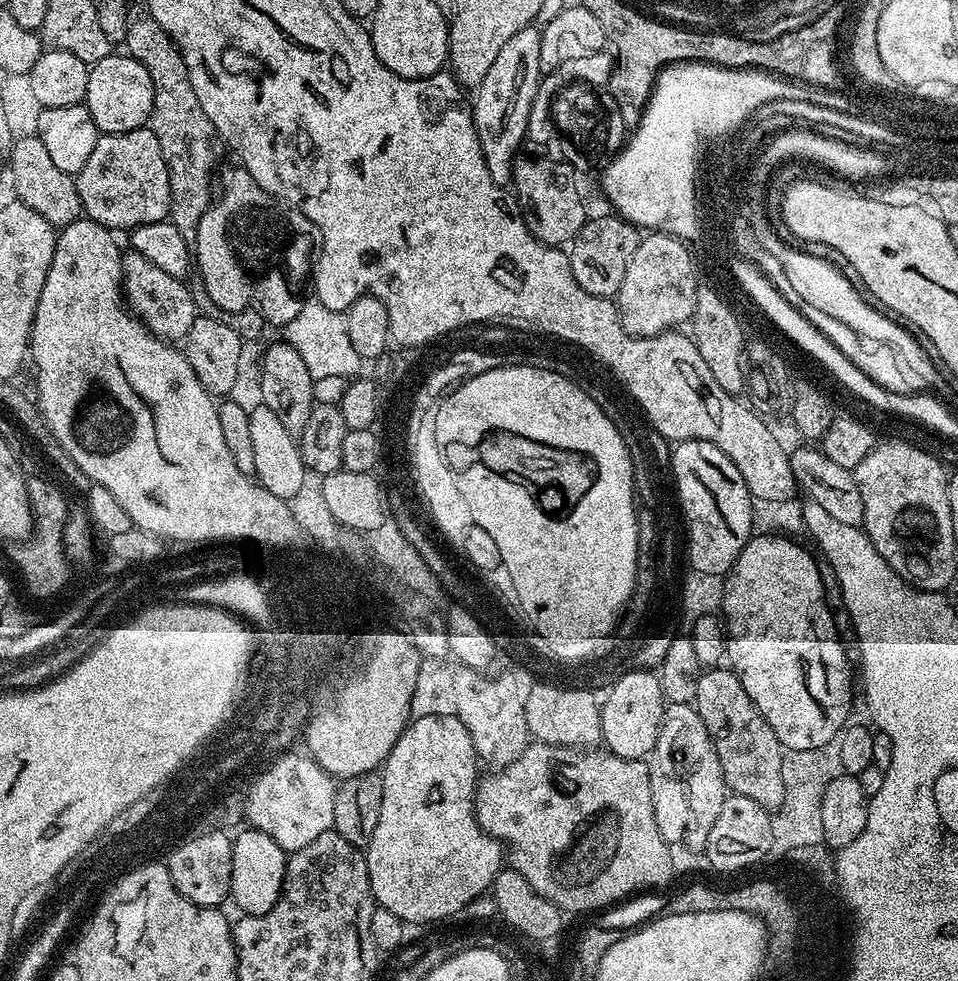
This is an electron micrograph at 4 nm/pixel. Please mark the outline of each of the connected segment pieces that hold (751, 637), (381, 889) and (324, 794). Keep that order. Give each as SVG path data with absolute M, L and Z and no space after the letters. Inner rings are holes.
M780 534L753 535L742 550L742 554L738 554L732 571L727 573L724 581L722 620L726 625L726 656L730 661L730 667L742 682L746 694L750 694L754 706L758 706L762 718L766 718L766 722L770 722L770 730L774 730L774 734L778 734L778 742L786 750L814 750L818 746L833 743L849 723L848 711L852 708L852 672L848 669L848 656L844 653L843 646L839 644L842 637L836 632L830 610L827 608L822 578L819 577L820 564L802 545L795 544L792 540L795 539L785 538Z
M439 714L413 719L408 727L405 728L404 733L398 738L394 750L390 750L387 760L385 760L382 765L382 775L384 777L382 814L378 814L378 826L375 828L374 834L370 838L366 849L370 886L372 887L372 899L376 901L379 907L390 910L390 914L394 914L399 920L403 920L409 925L428 924L431 920L444 920L447 916L454 915L455 912L457 912L457 914L463 913L466 905L474 898L478 898L481 889L492 886L493 880L501 872L501 841L493 840L487 832L483 832L480 829L480 823L476 821L476 810L474 807L476 786L478 783L476 764L478 765L476 747L472 744L470 734L466 730L466 726L463 722L460 721L460 717L455 714L449 714L449 716Z
M289 757L276 764L268 776L260 777L252 789L248 812L258 831L270 834L284 853L291 854L314 842L318 834L333 831L336 785L337 781L316 764Z

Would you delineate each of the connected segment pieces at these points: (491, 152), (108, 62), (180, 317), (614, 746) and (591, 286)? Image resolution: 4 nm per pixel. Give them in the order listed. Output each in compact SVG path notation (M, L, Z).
M529 26L518 30L498 50L498 58L486 70L479 88L475 89L476 101L471 101L472 117L476 123L476 137L480 139L480 148L486 158L486 166L501 186L508 186L514 180L512 159L520 148L524 136L529 135L528 119L536 91L540 88L540 34L541 29Z
M113 54L102 58L88 69L86 106L101 133L129 132L145 127L151 121L154 106L154 86L146 66L127 54Z
M131 250L125 251L120 257L120 274L122 291L129 312L151 330L161 340L169 342L183 341L188 335L190 326L194 326L198 309L196 300L185 281L179 276L166 274L159 266L154 266L150 258Z
M652 670L628 672L614 682L611 699L603 699L600 704L600 739L603 747L623 760L641 759L654 750L654 742L658 742L658 730L664 721L666 693L660 685L659 675Z
M619 214L612 216L593 215L584 223L582 230L570 241L567 249L568 261L572 267L574 278L582 290L595 296L615 297L622 286L622 278L626 278L626 265L634 258L634 250L638 250L641 229Z

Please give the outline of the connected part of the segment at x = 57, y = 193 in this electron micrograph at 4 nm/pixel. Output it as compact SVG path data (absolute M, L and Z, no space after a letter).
M22 136L12 141L14 142L12 153L8 156L8 168L12 171L12 184L20 195L17 196L19 203L38 210L38 214L42 214L42 218L46 218L46 222L50 222L57 230L81 219L82 209L75 179L69 173L58 170L58 166L54 166L50 153L47 152L46 146L42 146L39 136Z

